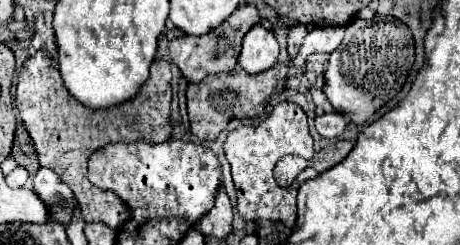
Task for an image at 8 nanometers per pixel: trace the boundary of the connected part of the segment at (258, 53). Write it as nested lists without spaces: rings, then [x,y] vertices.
[[[258,23],[244,37],[238,65],[246,73],[252,73],[252,75],[262,73],[276,63],[278,53],[280,53],[280,45],[276,41],[276,35]]]

